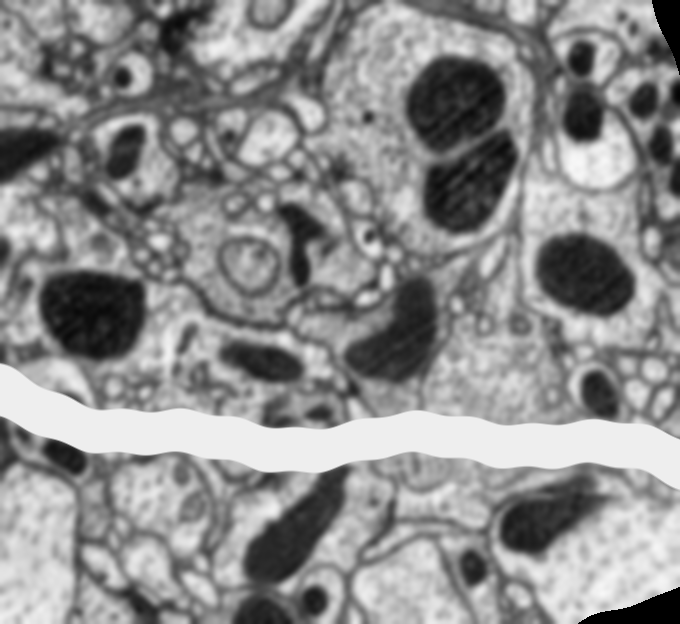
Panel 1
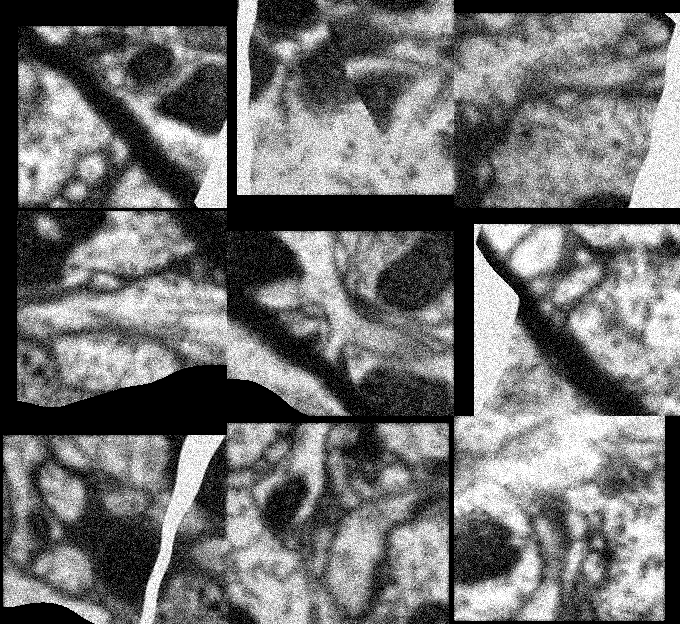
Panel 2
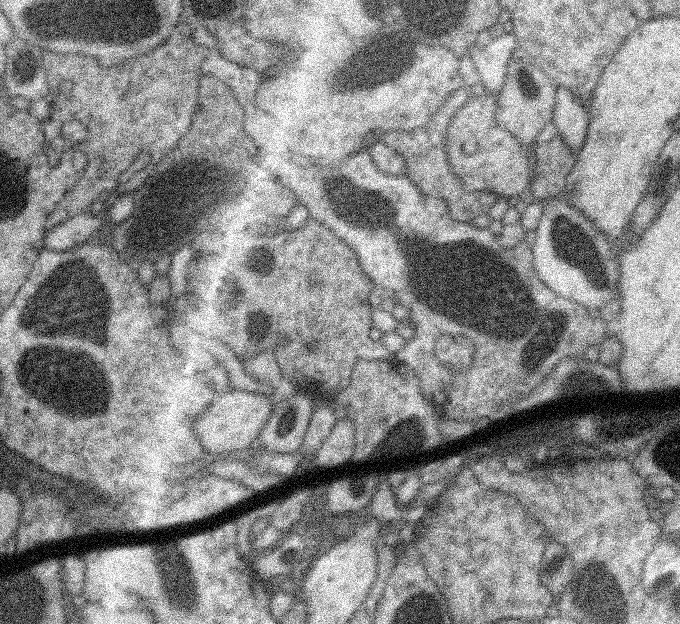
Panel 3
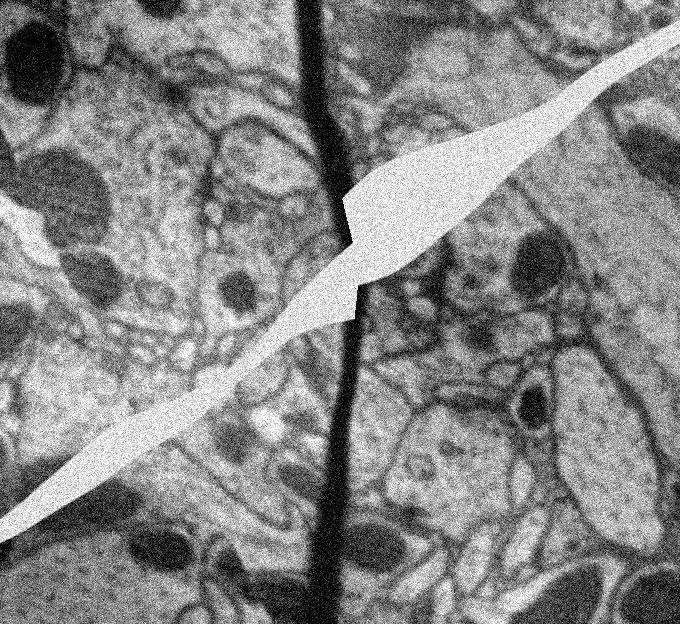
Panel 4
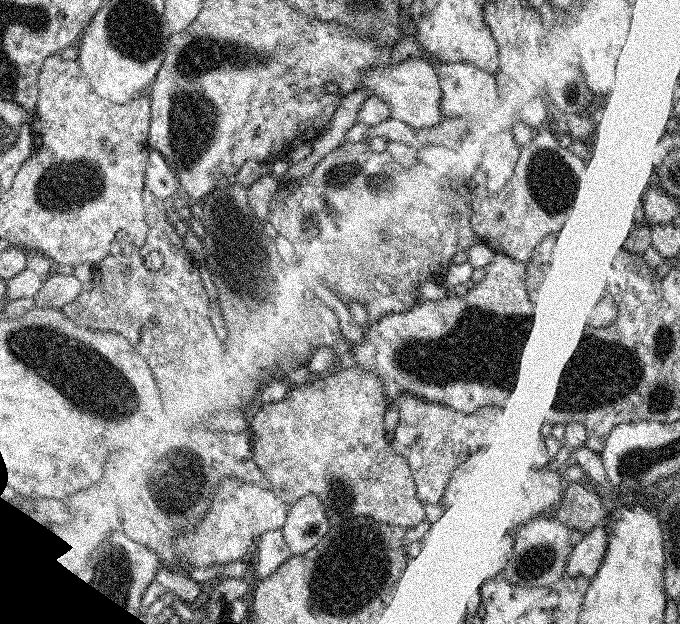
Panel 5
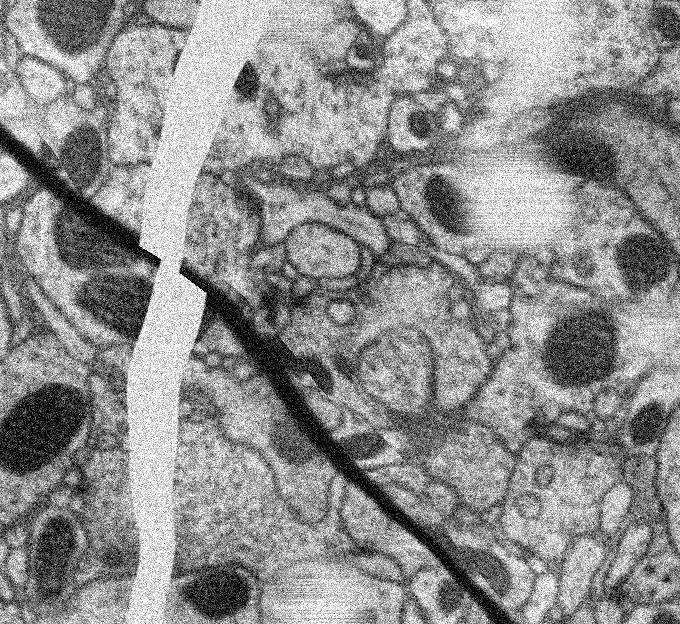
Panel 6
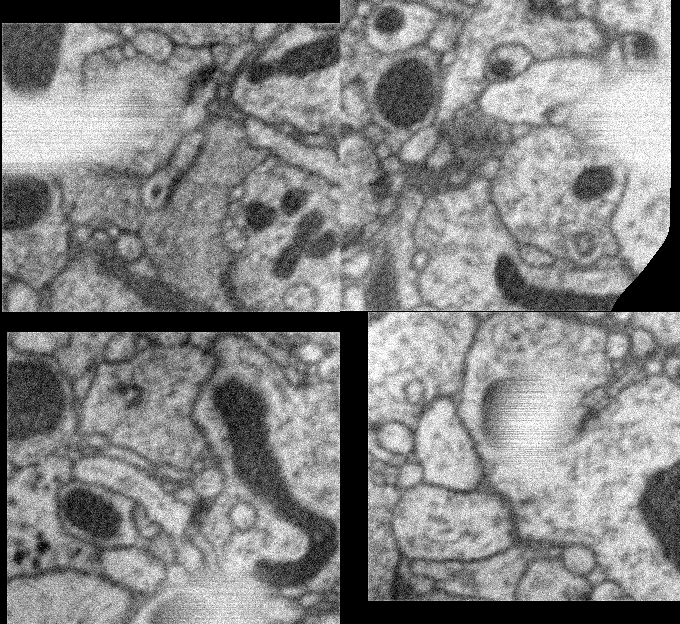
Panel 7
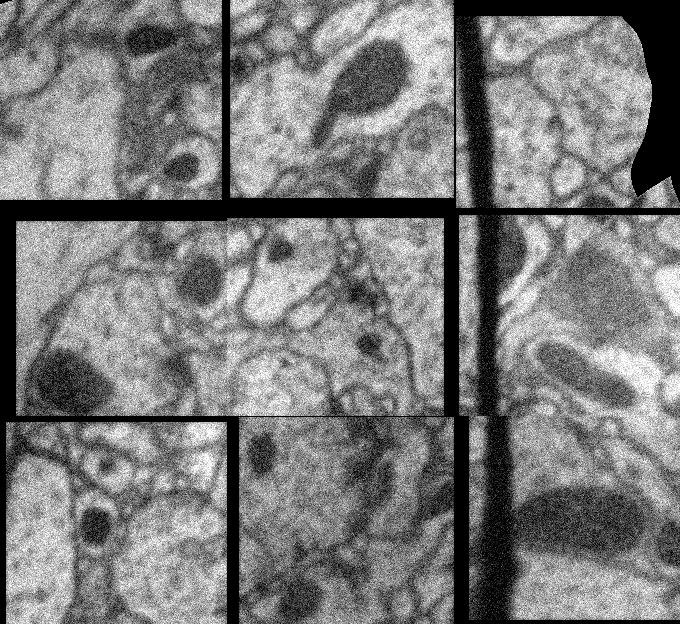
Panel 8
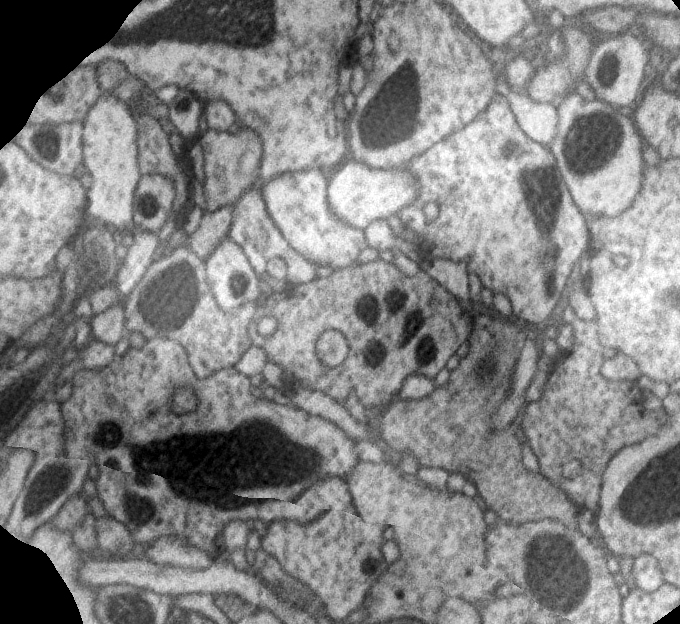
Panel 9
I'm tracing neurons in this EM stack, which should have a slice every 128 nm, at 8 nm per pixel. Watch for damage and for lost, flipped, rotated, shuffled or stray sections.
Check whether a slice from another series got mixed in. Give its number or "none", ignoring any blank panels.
2

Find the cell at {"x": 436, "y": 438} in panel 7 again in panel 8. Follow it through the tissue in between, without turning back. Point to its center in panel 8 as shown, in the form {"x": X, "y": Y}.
{"x": 298, "y": 256}

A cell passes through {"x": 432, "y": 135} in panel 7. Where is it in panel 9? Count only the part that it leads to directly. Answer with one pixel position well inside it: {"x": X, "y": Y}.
{"x": 108, "y": 326}

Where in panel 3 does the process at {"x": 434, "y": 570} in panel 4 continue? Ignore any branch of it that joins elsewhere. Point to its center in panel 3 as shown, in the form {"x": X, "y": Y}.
{"x": 491, "y": 61}

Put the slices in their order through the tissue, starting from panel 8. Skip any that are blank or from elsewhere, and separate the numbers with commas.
8, 4, 6, 1, 3, 5, 9, 7

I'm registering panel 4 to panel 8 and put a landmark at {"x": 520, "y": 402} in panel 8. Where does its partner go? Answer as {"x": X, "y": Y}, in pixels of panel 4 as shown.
{"x": 71, "y": 343}

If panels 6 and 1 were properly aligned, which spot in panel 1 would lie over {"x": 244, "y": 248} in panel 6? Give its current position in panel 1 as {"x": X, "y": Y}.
{"x": 333, "y": 113}

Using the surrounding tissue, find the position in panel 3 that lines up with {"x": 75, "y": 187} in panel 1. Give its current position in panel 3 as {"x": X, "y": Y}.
{"x": 456, "y": 414}

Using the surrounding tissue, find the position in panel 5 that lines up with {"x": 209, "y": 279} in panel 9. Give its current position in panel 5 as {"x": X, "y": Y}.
{"x": 517, "y": 167}

